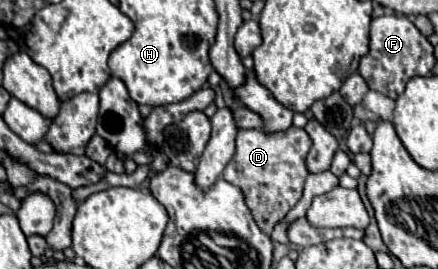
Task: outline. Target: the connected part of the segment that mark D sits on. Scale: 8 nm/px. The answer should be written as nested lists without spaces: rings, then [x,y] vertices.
[[[289,127],[287,133],[267,133],[263,129],[241,129],[237,135],[237,153],[223,171],[223,179],[237,185],[247,199],[257,225],[263,233],[271,233],[275,223],[297,205],[303,195],[303,183],[309,175],[305,157],[311,149],[311,137],[305,129]]]

